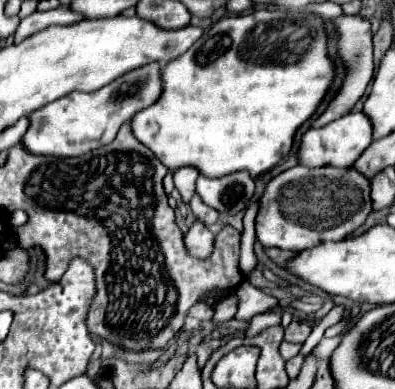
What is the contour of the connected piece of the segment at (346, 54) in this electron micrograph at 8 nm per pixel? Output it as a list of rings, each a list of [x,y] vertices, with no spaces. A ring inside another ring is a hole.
[[[341,16],[337,20],[333,20],[337,30],[339,30],[339,56],[345,60],[347,64],[347,76],[345,76],[345,84],[343,88],[337,92],[337,96],[333,98],[333,102],[327,106],[327,110],[315,120],[313,126],[325,126],[329,122],[333,122],[335,118],[341,118],[345,114],[351,112],[351,108],[355,106],[355,102],[363,96],[371,76],[373,76],[373,46],[371,46],[371,26],[369,20],[361,18],[361,16]]]

